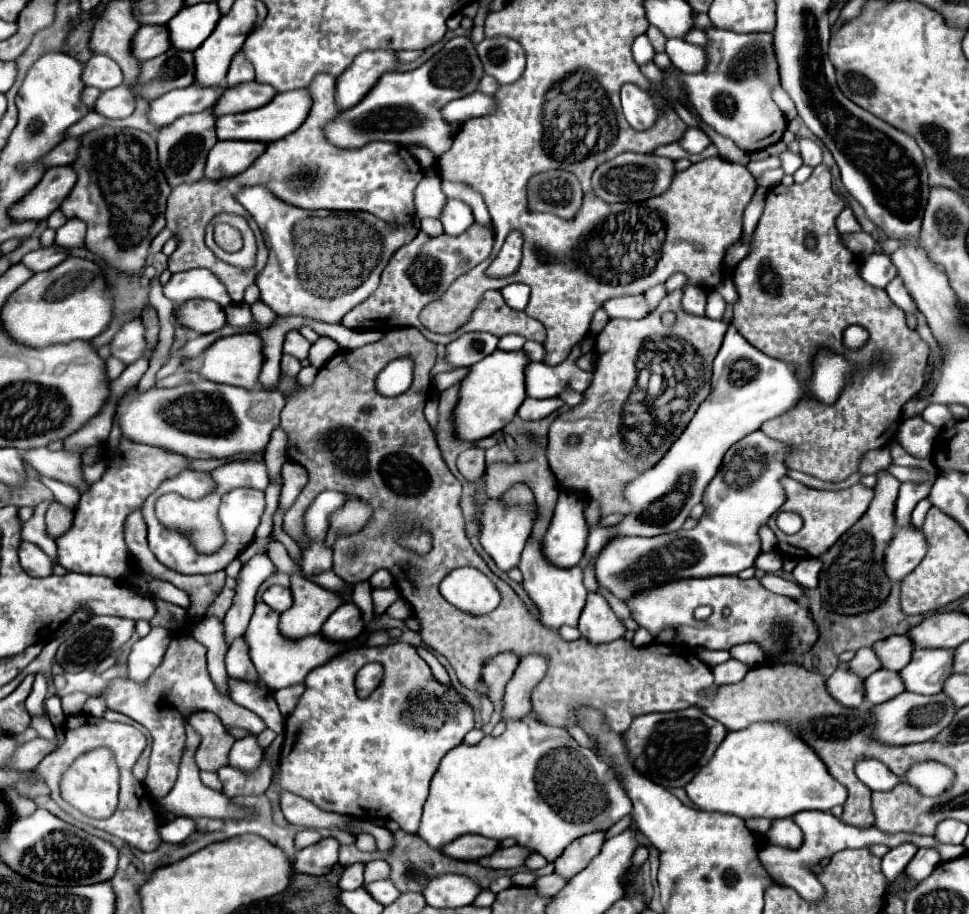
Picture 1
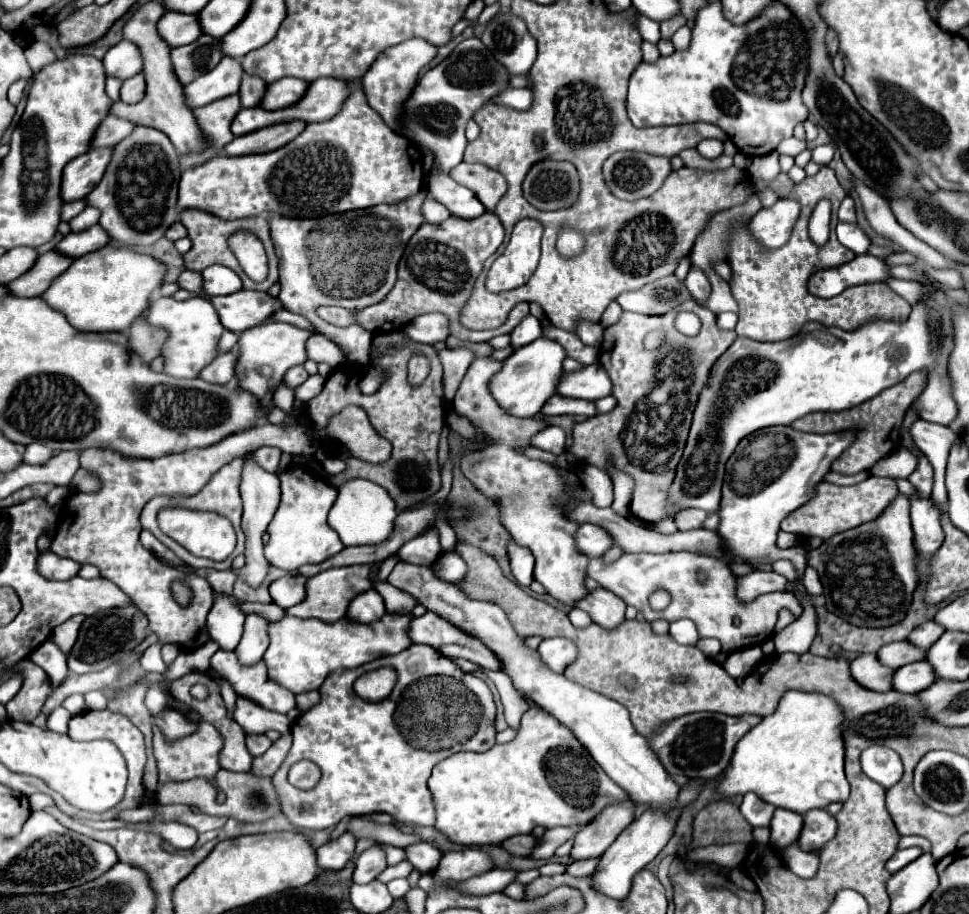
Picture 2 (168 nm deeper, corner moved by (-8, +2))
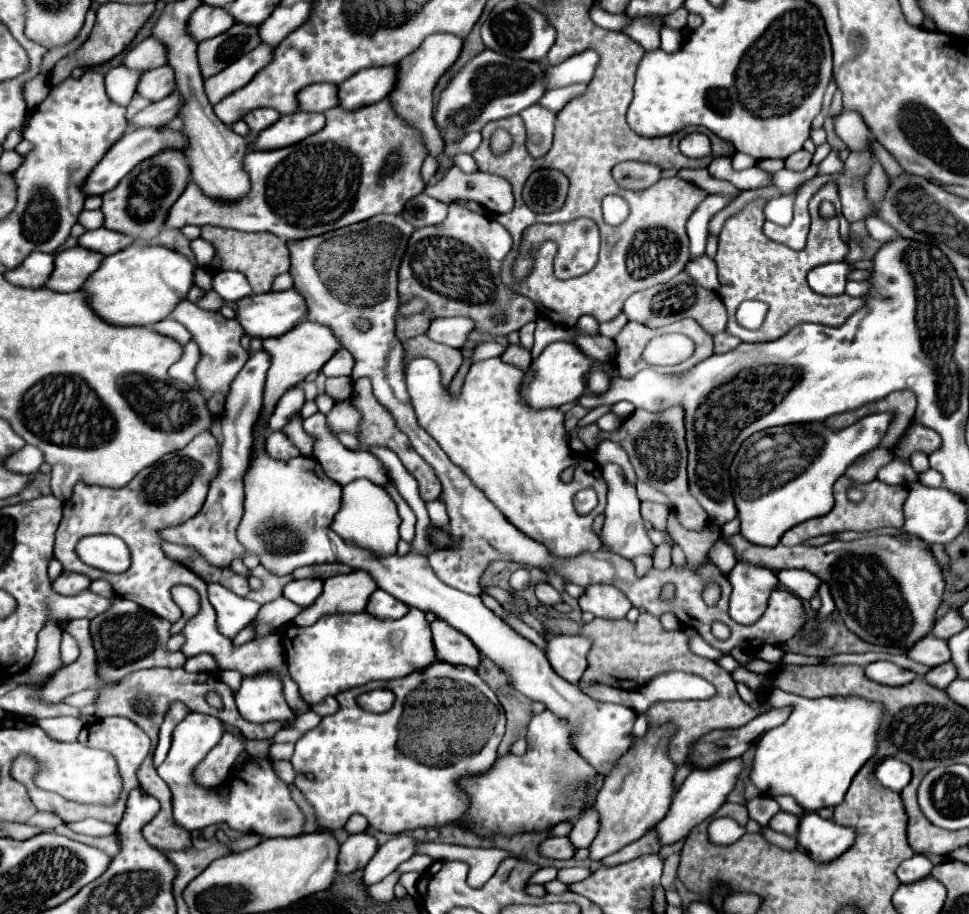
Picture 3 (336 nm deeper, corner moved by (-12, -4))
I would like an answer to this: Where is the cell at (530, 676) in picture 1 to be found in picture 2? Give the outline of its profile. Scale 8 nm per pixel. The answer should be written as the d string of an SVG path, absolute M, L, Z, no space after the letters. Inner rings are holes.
M565 637L543 639L537 651L543 663L555 673L563 673L577 659L575 643L571 643L571 639L565 639Z

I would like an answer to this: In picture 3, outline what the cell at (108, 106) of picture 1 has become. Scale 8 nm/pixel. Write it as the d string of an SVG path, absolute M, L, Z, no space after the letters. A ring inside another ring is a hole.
M163 65L157 69L145 71L139 77L137 93L149 101L159 101L159 99L165 99L167 95L171 95L173 87L175 87L173 73L171 73L171 69L167 69L167 65Z

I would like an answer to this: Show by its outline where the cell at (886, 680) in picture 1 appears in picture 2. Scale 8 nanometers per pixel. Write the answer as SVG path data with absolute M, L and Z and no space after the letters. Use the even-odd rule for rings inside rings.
M927 661L909 663L893 675L893 689L903 693L919 693L935 681L935 671Z

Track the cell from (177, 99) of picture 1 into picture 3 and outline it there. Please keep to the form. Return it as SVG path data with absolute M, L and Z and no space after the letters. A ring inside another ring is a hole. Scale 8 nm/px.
M259 45L245 57L239 57L237 61L233 61L215 77L209 77L205 81L205 93L207 93L209 103L215 105L227 95L231 95L233 91L245 87L255 77L255 73L263 65L267 65L267 61L271 61L271 53L273 53L273 47L267 49L267 45Z

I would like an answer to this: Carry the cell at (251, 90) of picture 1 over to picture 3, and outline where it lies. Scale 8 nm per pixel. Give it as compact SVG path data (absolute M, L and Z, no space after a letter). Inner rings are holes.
M317 83L301 89L297 93L299 111L307 113L323 113L337 105L337 85L331 83Z

